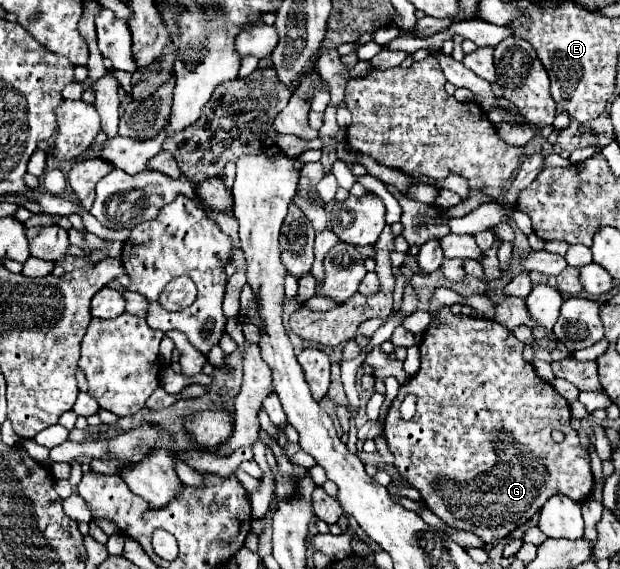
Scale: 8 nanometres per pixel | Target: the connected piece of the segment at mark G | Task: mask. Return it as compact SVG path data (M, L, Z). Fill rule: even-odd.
M443 306L425 330L419 350L421 368L399 388L387 412L383 436L395 456L395 468L421 492L423 502L435 516L457 530L473 532L485 544L497 544L541 510L553 494L567 494L577 502L591 494L593 474L589 454L581 448L577 432L569 426L569 404L523 360L523 344L511 330L495 320L453 314L449 306ZM409 392L417 394L417 412L411 420L403 420L399 406ZM553 430L561 430L565 440L555 442L551 438Z

